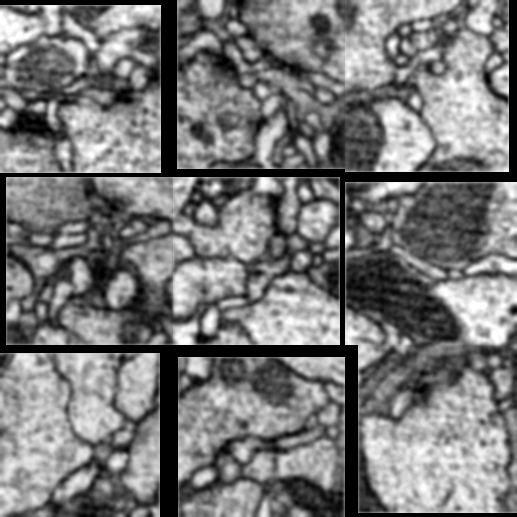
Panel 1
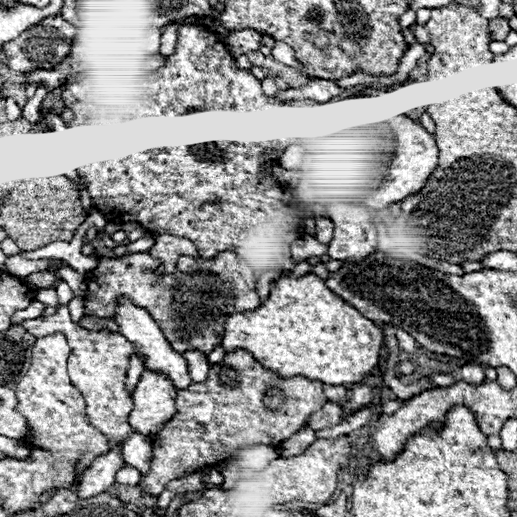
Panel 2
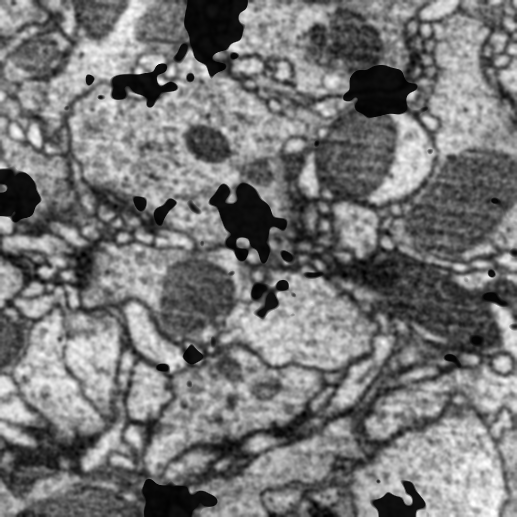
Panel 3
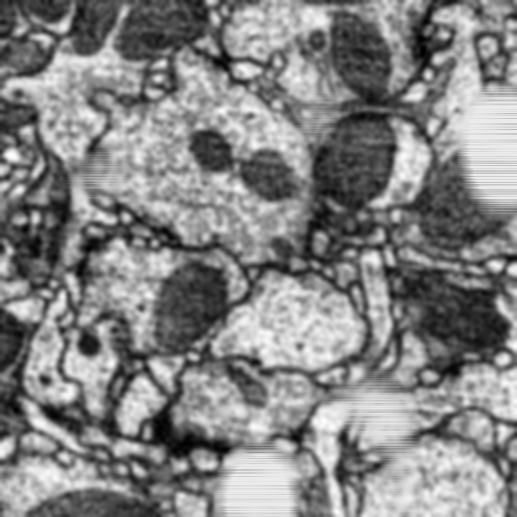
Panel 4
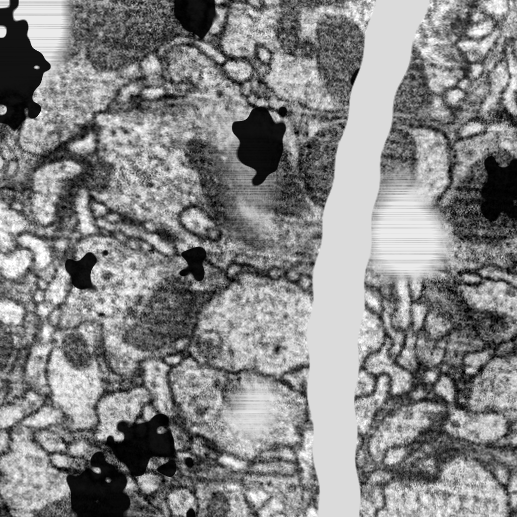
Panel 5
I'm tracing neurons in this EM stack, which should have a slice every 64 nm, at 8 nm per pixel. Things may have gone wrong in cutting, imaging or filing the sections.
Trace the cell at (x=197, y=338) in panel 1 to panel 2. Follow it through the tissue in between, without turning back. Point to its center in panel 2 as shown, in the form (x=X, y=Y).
(x=198, y=365)

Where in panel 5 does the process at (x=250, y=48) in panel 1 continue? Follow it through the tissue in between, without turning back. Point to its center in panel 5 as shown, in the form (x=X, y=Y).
(x=240, y=71)

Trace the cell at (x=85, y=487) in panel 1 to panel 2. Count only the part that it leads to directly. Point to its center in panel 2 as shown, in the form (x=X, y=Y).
(x=99, y=479)

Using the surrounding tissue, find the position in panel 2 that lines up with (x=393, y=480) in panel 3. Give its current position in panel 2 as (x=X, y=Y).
(x=397, y=503)

